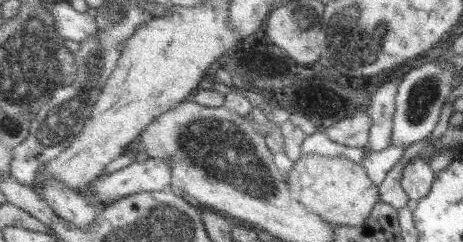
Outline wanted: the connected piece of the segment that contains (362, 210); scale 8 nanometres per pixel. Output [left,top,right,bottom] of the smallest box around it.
[290,154,379,226]

